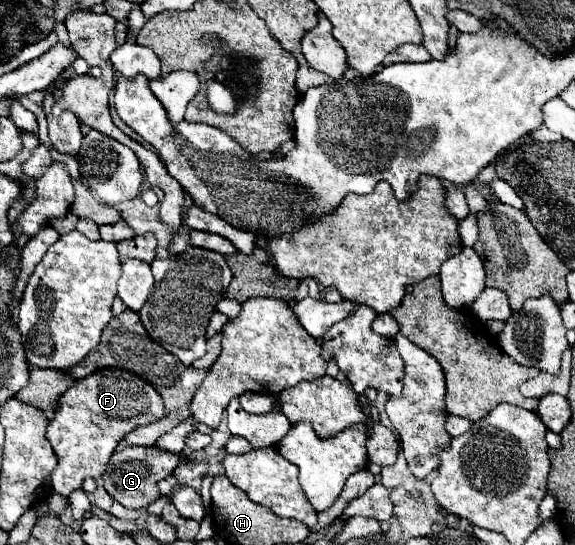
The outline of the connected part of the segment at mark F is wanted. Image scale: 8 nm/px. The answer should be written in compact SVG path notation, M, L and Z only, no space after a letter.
M100 369L84 379L76 379L74 385L62 395L60 407L54 415L54 419L48 425L46 437L52 443L54 453L58 455L58 467L52 471L52 487L56 493L70 497L72 491L82 489L82 483L86 477L102 477L108 465L108 459L112 457L118 441L130 431L140 425L148 425L154 421L160 421L164 417L164 401L160 393L144 379L130 371L122 369Z

